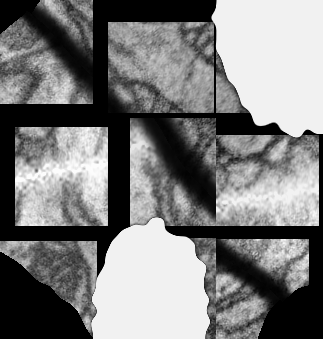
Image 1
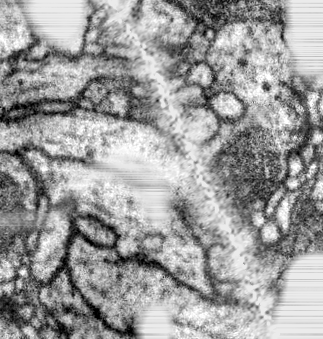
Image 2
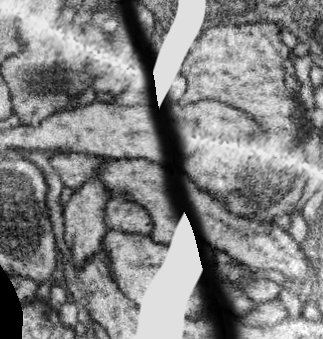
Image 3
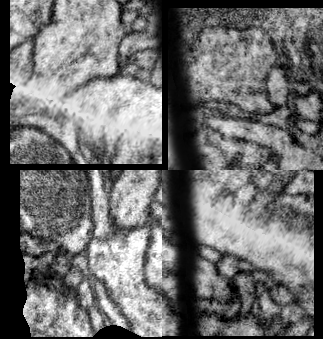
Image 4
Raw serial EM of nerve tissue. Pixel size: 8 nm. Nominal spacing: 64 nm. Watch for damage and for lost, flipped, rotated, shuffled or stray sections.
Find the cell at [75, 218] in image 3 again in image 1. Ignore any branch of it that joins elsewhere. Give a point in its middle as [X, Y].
[3, 99]

